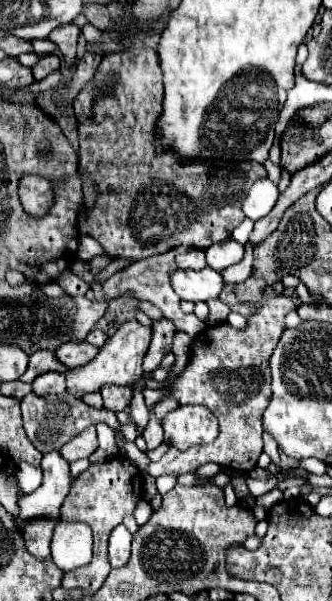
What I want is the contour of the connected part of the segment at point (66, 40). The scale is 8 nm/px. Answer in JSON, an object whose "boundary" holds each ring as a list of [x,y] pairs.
{"boundary":[[[64,24],[64,26],[56,28],[52,32],[52,36],[48,36],[52,42],[58,44],[60,52],[66,54],[68,66],[72,66],[72,60],[76,56],[76,42],[78,42],[80,32],[82,32],[82,26],[78,26],[78,24]]]}

